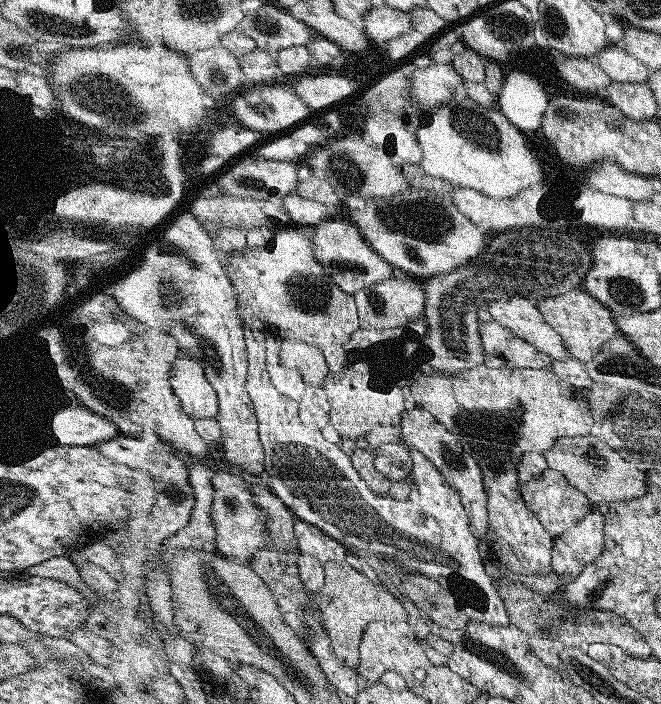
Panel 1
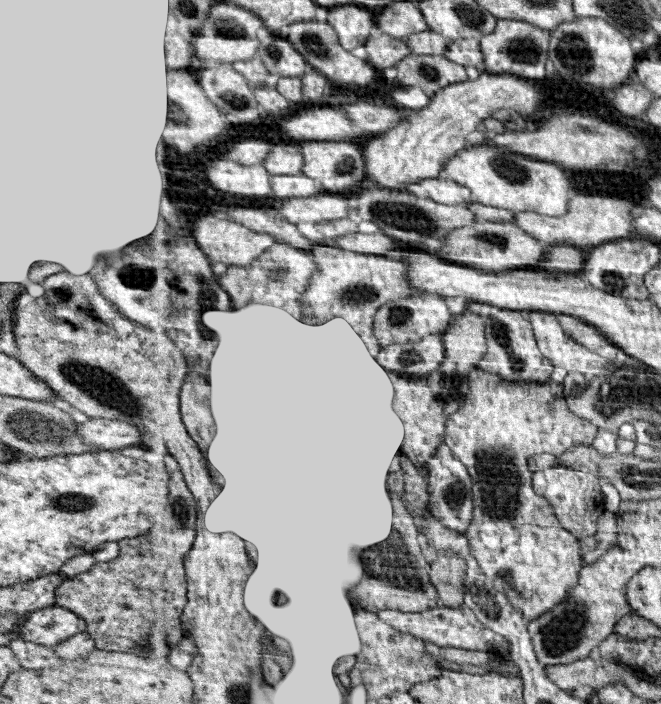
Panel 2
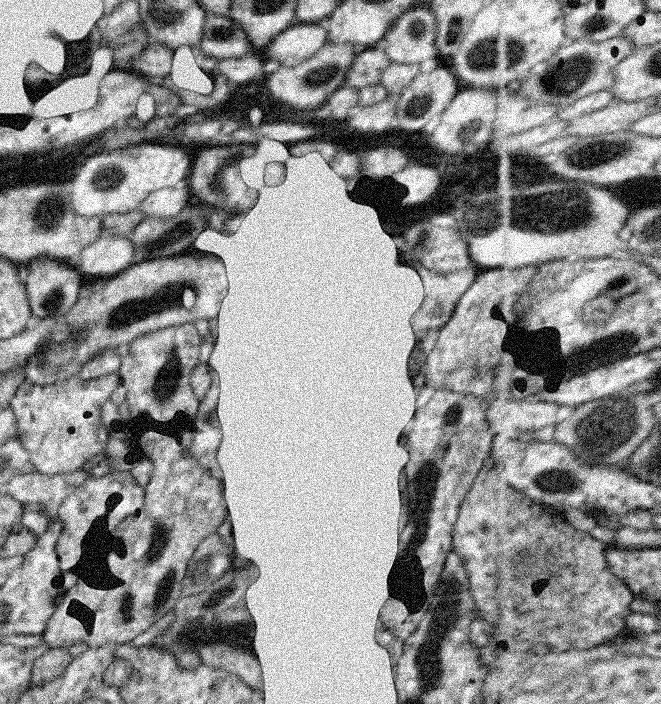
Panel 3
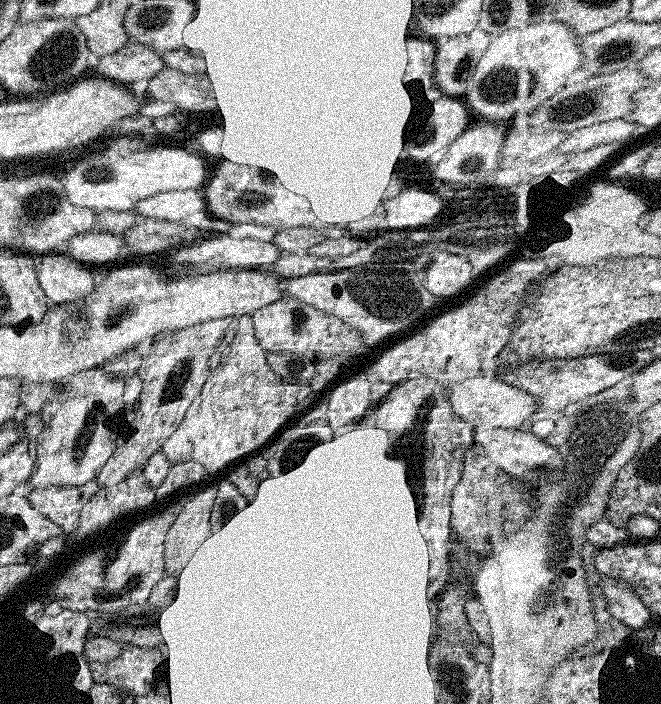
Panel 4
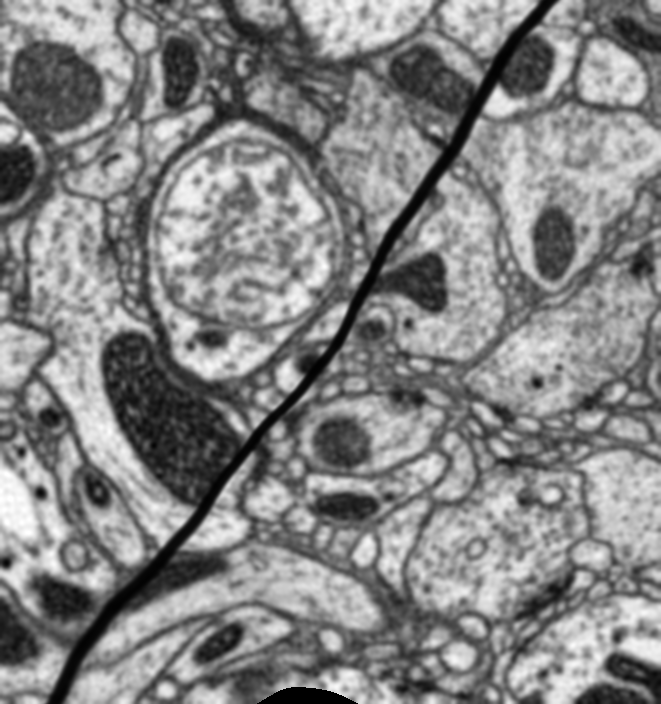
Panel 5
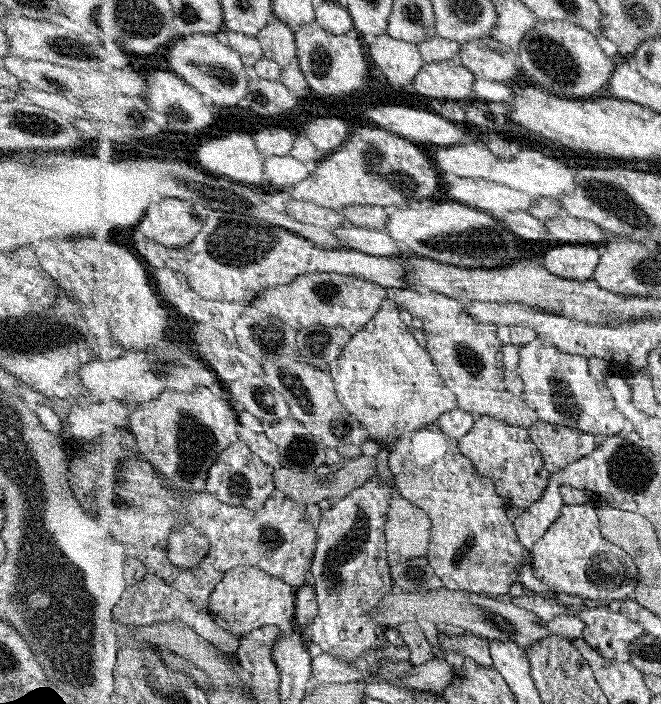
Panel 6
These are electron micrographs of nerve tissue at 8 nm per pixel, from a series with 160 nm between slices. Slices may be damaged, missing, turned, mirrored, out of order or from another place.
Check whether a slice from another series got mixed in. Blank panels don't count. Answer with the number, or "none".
5

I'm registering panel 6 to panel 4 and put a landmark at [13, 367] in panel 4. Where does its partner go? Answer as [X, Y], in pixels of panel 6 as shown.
[633, 320]

